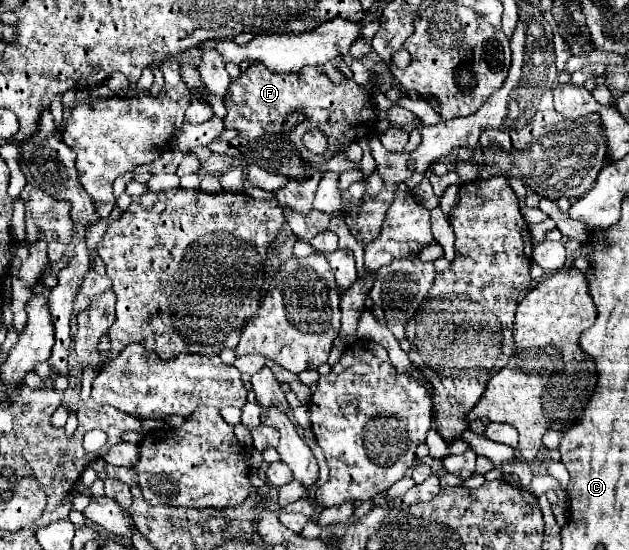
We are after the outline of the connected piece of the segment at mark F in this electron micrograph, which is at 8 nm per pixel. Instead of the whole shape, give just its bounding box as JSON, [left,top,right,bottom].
[224,63,376,163]

